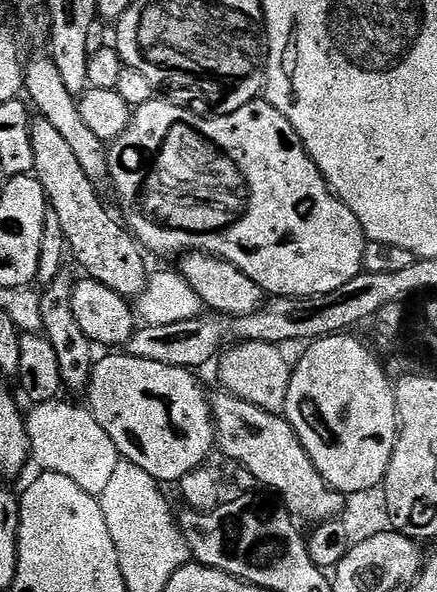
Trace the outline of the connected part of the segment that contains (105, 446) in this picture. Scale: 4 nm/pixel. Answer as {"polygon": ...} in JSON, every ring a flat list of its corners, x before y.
{"polygon":[[55,398,49,402,34,404,26,414,29,450,32,462,37,463,41,471,62,473,75,482,84,492,100,496,107,489,108,481,115,473,120,455,118,447,108,436,107,431,96,421,93,412,84,406,71,405,62,398]]}

